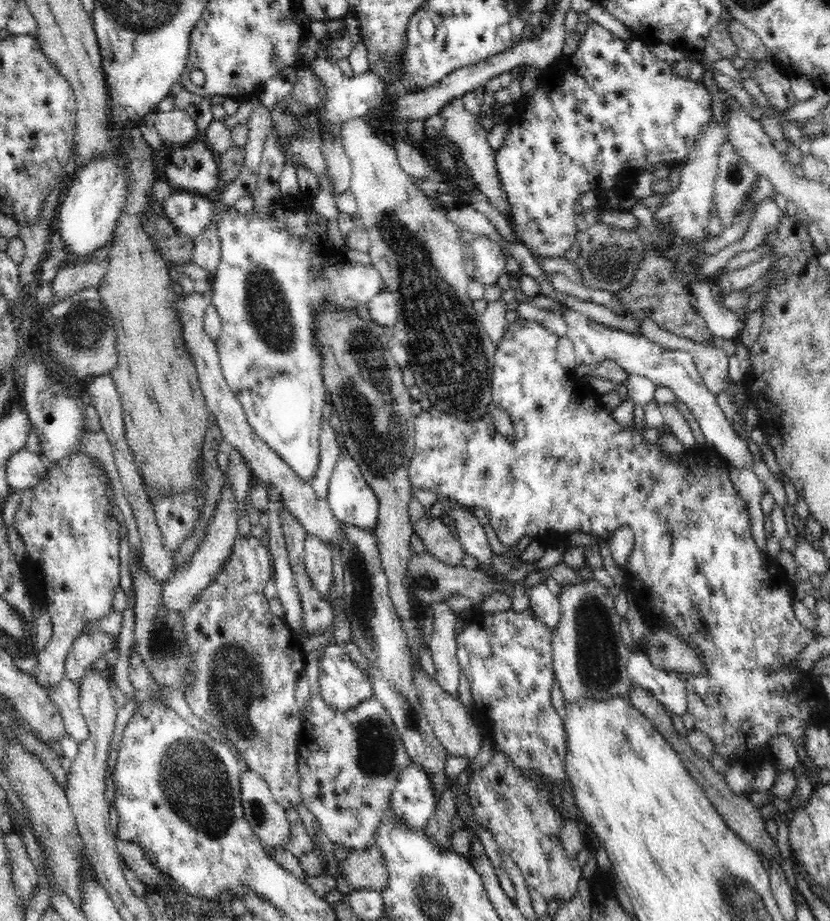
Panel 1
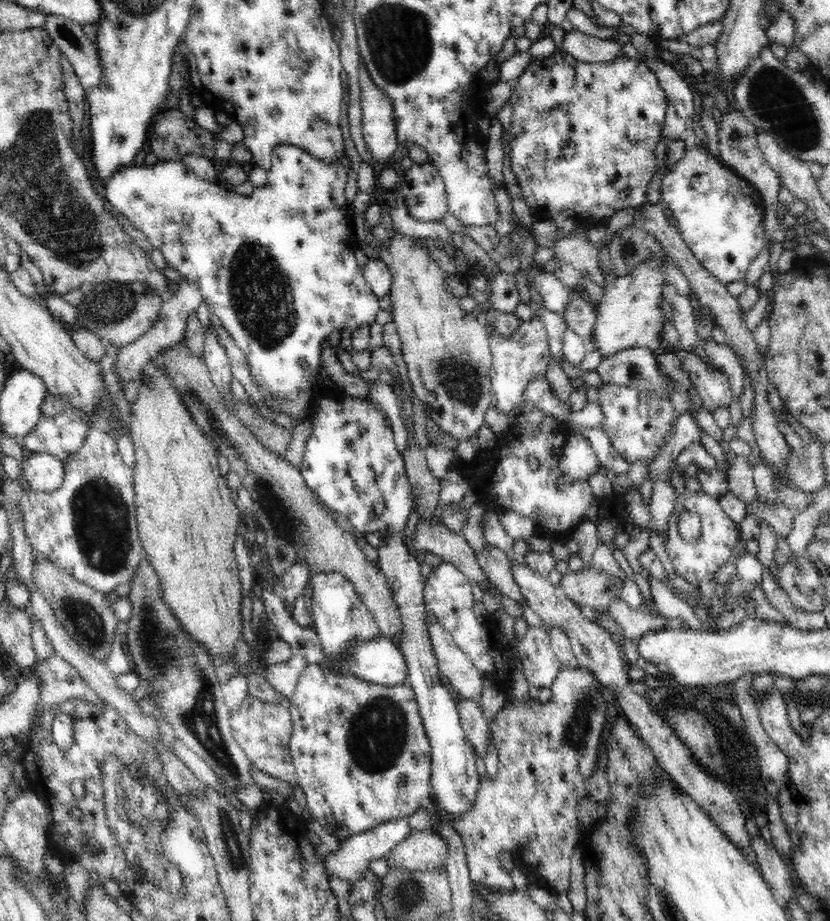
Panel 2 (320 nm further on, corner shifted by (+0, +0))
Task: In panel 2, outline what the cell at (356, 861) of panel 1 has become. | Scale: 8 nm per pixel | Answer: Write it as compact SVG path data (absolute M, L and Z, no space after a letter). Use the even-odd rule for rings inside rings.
M412 829L402 842L399 842L386 855L392 868L400 866L406 870L430 871L445 868L448 856L448 843L440 838L435 830Z

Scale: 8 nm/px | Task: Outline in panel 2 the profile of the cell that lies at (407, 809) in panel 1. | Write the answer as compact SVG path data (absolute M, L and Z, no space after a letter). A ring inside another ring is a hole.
M402 816L398 818L398 820L390 820L371 828L370 831L352 836L350 839L342 839L339 841L339 850L335 853L328 854L325 858L325 867L330 870L334 876L346 880L350 890L352 890L353 887L362 880L364 872L369 870L368 864L370 864L370 862L386 856L392 848L410 835L412 828L410 828L408 824L408 819L409 816Z

